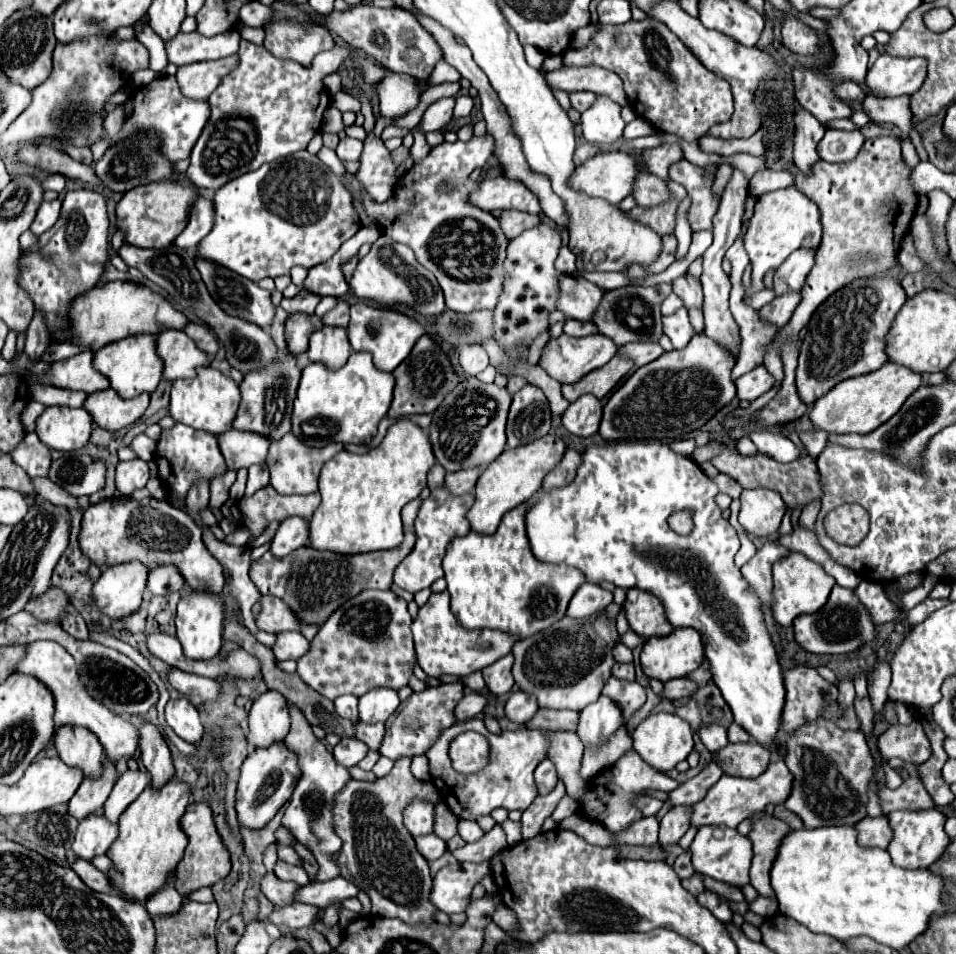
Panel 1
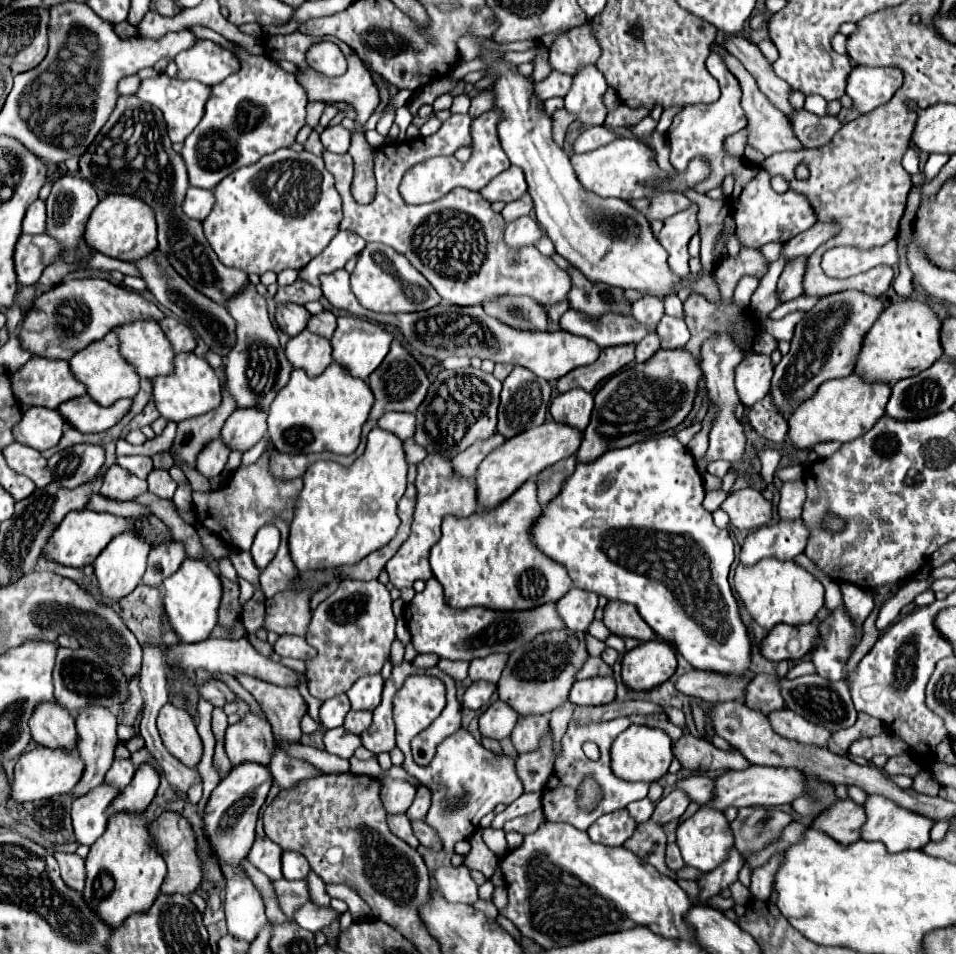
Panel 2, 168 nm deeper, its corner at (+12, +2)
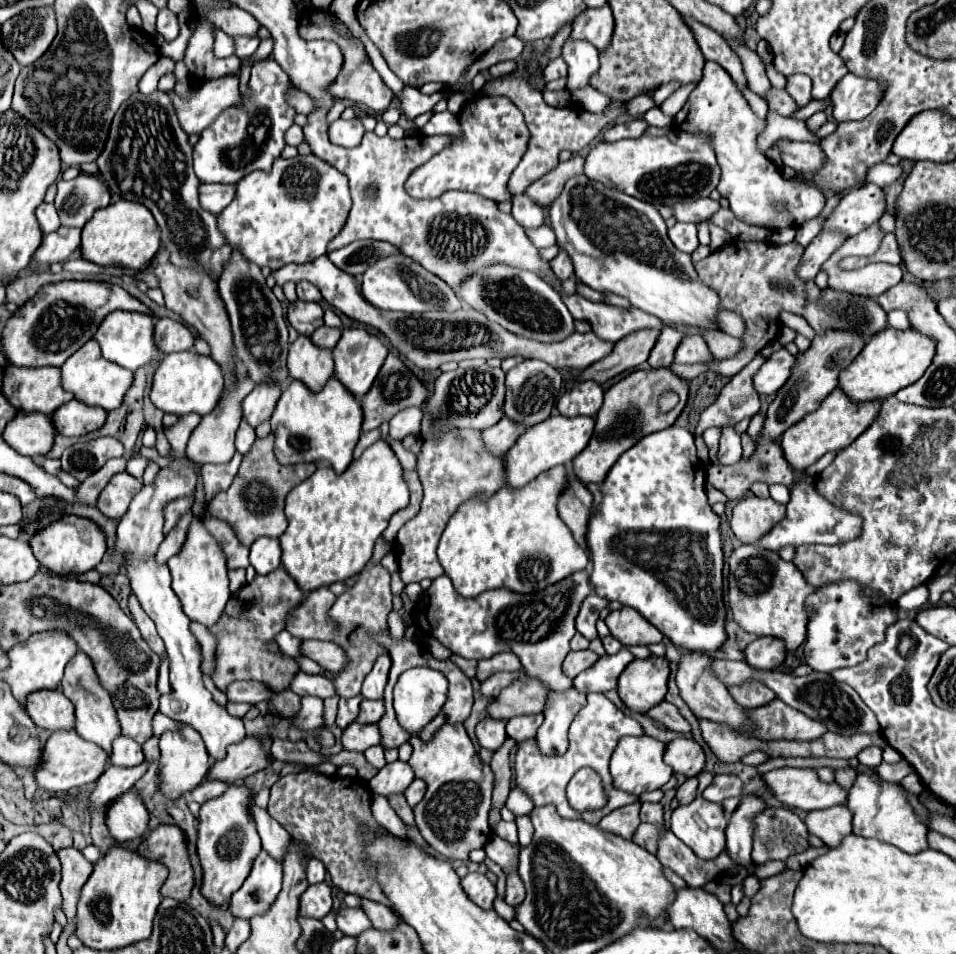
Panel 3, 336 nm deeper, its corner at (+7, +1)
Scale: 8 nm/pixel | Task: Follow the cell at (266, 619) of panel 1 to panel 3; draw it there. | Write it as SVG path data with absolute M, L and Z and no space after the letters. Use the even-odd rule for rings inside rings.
M324 586L306 596L304 604L290 612L286 620L286 630L300 640L332 640L336 634L336 624L330 620L328 610L336 602L336 596Z

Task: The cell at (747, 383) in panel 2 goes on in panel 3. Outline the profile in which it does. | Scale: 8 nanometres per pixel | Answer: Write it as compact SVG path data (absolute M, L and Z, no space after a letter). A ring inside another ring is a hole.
M786 348L774 352L754 376L756 392L758 394L778 392L784 386L784 382L790 378L794 364L796 364L796 356L792 356Z

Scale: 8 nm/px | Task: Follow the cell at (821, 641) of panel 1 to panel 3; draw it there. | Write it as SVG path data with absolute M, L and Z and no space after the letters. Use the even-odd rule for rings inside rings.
M756 638L744 650L744 660L748 660L752 668L760 670L776 670L778 666L782 666L784 658L786 648L784 642L778 638Z

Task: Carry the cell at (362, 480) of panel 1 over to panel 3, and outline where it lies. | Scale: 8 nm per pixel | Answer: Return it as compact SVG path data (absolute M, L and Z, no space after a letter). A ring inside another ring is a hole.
M386 440L374 442L364 454L354 460L344 474L334 474L332 468L320 466L310 478L306 478L300 486L296 486L286 498L286 520L288 528L278 538L282 550L282 566L296 580L302 592L312 592L322 586L330 586L334 582L344 582L356 576L368 558L372 558L372 548L376 538L386 530L390 516L408 506L408 486L402 478L402 466L388 446Z

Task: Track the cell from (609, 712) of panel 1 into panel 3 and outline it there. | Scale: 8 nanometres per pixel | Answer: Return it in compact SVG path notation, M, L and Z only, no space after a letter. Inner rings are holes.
M622 648L614 656L602 656L596 666L590 666L584 670L584 674L578 674L574 678L574 686L584 692L606 692L606 690L616 690L616 680L620 672L634 660L632 652L628 648Z

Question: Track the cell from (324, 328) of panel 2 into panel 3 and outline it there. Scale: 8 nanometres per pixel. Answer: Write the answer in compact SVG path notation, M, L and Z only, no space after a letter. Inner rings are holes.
M320 326L320 328L310 336L310 340L312 340L314 346L318 346L318 348L328 348L328 350L332 350L332 348L336 346L338 338L340 338L340 330L338 330L338 328L328 328L328 326Z

